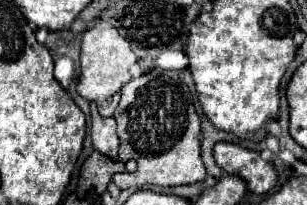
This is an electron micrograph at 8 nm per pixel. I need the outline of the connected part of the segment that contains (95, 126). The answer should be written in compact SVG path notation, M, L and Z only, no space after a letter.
M91 104L91 142L97 152L117 158L119 140L115 132L115 118L103 118L95 104Z

